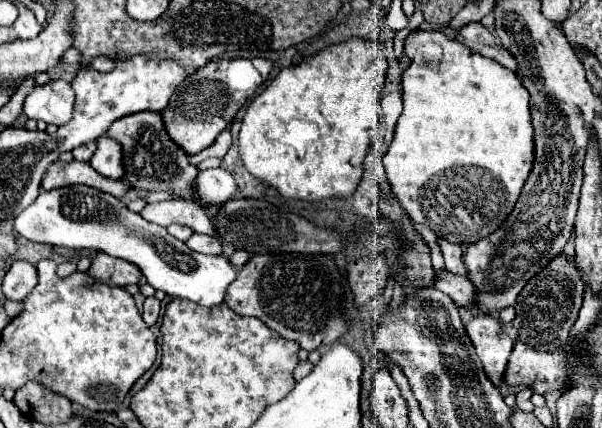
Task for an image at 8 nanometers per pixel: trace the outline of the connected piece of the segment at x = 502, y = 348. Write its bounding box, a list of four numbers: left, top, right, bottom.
[465,317,513,387]

